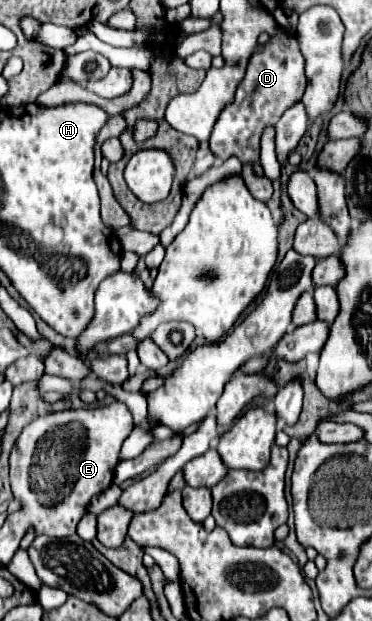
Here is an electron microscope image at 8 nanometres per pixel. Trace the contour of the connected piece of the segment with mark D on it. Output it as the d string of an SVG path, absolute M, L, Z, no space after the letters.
M277 28L277 32L269 38L267 44L259 44L253 52L245 80L239 84L235 98L220 113L209 138L211 152L219 160L227 160L229 156L239 156L241 162L251 162L255 172L261 176L259 166L259 138L265 126L275 124L289 104L297 102L305 92L305 72L303 72L303 54L299 50L299 42L293 34Z

